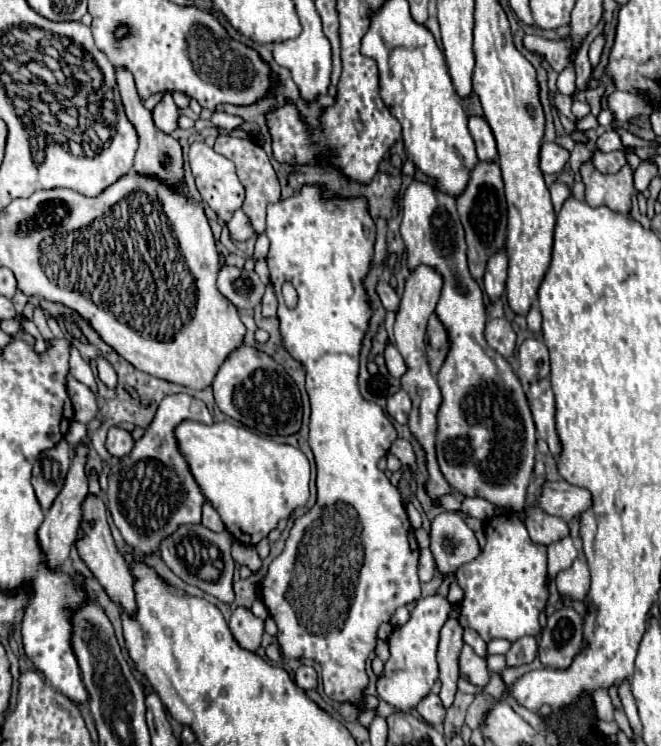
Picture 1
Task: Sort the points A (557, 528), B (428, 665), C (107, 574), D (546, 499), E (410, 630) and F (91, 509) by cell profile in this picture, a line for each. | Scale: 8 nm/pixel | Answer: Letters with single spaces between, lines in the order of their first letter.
A
B E
C F
D

